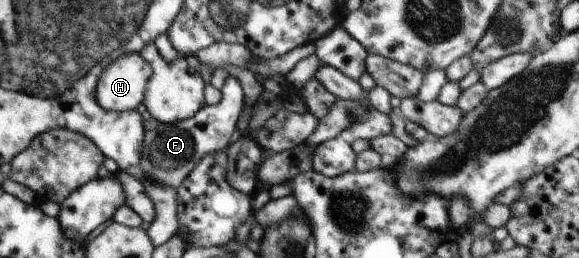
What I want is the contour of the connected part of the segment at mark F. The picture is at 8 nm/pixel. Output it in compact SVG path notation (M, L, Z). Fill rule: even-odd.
M229 75L221 88L221 101L216 105L204 105L194 117L175 124L159 123L145 136L144 162L141 169L149 181L178 189L183 179L197 167L197 163L215 151L226 148L238 136L237 121L244 107L244 93L239 79Z

